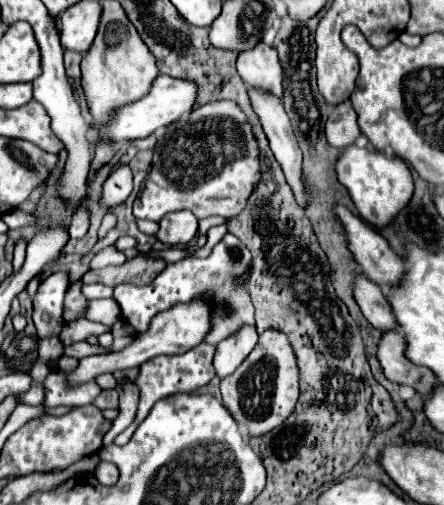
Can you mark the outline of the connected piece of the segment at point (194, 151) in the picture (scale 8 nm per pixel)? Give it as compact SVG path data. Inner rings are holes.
M212 101L192 109L188 115L182 115L178 121L164 127L162 135L158 133L152 169L134 201L134 217L158 223L166 213L180 209L192 211L198 219L210 215L236 217L246 207L248 195L252 195L256 183L260 183L260 149L248 117L234 101Z

